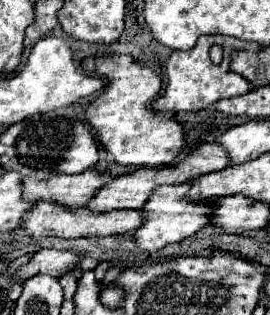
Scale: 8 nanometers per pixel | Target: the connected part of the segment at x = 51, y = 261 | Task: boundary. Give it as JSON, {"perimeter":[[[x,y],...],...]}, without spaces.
{"perimeter":[[[42,249],[34,253],[34,257],[24,265],[24,271],[20,271],[20,279],[30,279],[38,273],[48,273],[52,277],[62,277],[68,273],[76,263],[80,261],[78,251],[58,251],[58,249]]]}

